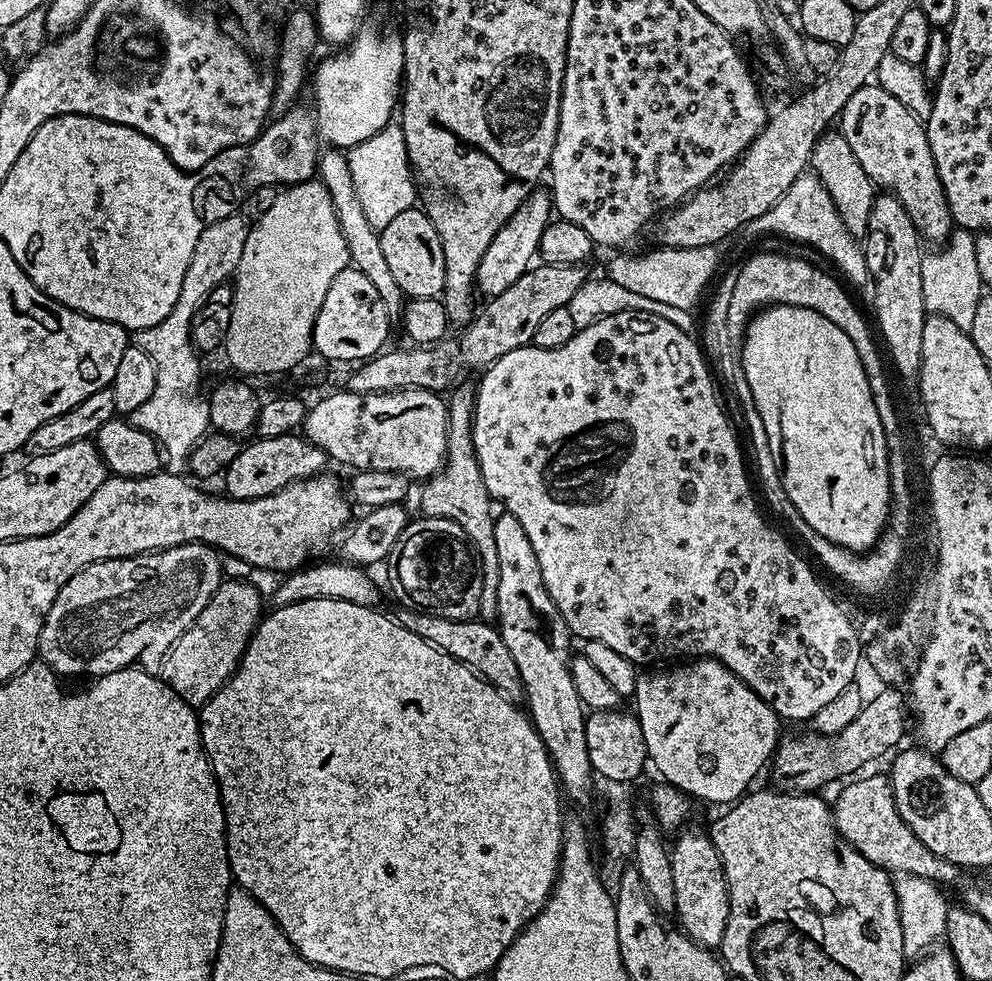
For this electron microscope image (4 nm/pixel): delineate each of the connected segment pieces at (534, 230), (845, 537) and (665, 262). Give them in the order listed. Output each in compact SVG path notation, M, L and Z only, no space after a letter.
M543 190L530 193L526 202L522 202L522 206L514 210L512 217L502 226L502 230L498 230L494 238L490 238L490 246L486 246L486 254L482 254L482 262L478 262L476 290L481 297L491 298L502 294L506 286L518 282L518 278L522 278L522 274L533 267L534 257L542 242L542 234L553 216L554 205L551 195Z
M774 304L752 316L740 345L738 368L753 394L758 423L766 426L772 456L780 463L780 485L786 490L786 498L802 514L806 526L832 544L861 554L875 549L888 523L892 475L888 472L888 443L882 432L882 418L878 418L874 394L854 342L830 318L822 318L814 310Z
M658 246L654 250L630 256L631 253L620 252L612 257L607 266L605 277L634 294L643 295L656 302L669 303L679 309L693 311L699 302L704 288L711 280L718 266L719 249L710 247L665 248Z

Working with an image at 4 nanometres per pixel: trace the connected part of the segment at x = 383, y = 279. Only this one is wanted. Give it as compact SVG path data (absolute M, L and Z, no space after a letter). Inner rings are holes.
M332 146L330 150L321 151L318 161L318 179L326 186L330 194L330 202L336 211L338 226L342 230L342 238L348 243L348 258L351 267L356 268L366 278L370 278L374 290L378 290L382 302L388 311L389 321L396 322L404 315L406 297L404 291L394 282L394 273L390 271L390 265L386 257L382 255L382 242L377 228L370 226L370 218L366 218L366 210L362 210L362 202L358 202L358 190L354 190L354 178L350 174L350 162L347 155L341 149Z

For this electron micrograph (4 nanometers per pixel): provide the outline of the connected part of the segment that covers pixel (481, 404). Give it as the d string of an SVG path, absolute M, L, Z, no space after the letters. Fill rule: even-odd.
M622 310L622 314L610 314L590 326L577 330L574 338L570 338L570 342L566 342L566 346L558 346L554 350L542 350L529 346L502 354L502 358L498 358L483 369L481 376L484 377L481 378L480 384L478 383L476 388L476 413L472 416L472 437L474 438L476 461L482 470L482 482L486 486L489 497L503 511L514 514L514 518L518 518L518 522L522 522L522 530L526 530L526 538L530 538L530 546L534 546L534 554L538 554L538 566L542 566L542 582L546 582L546 590L550 594L550 598L554 598L554 606L558 606L569 633L573 637L581 636L580 640L584 642L597 640L605 643L606 646L610 646L612 650L616 650L618 654L622 654L624 658L637 666L643 666L643 664L652 666L655 665L652 664L655 660L676 662L681 658L715 658L723 662L735 676L742 678L742 682L746 682L746 686L750 686L750 690L754 690L754 694L758 694L758 698L762 698L775 710L781 721L811 721L818 714L818 710L822 710L822 706L826 706L826 702L838 698L838 694L842 694L842 690L846 690L846 686L850 686L857 679L856 667L862 664L862 641L856 635L855 629L850 626L850 622L847 621L840 609L840 604L836 600L832 601L831 594L820 585L820 580L812 573L811 566L774 529L768 528L767 522L764 521L764 516L760 513L755 498L752 497L752 488L748 485L748 472L744 469L744 456L740 453L736 432L728 425L728 416L724 413L719 398L716 397L716 388L712 385L714 376L710 371L709 361L706 359L701 345L697 341L695 344L691 340L692 338L689 333L674 326L674 322L666 322L666 318L658 318L658 314L646 314L646 310Z

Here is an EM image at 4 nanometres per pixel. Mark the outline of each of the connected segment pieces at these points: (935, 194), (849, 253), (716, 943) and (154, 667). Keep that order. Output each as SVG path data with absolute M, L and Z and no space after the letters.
M875 82L863 84L841 110L838 130L850 142L858 166L866 170L877 189L887 190L906 206L910 222L925 241L947 241L954 231L950 206L938 178L938 166L934 166L934 154L930 154L928 129L894 94L886 94Z
M805 170L801 176L794 178L794 186L790 186L790 190L786 190L786 194L782 194L782 198L778 198L778 202L766 210L766 214L752 219L744 230L747 235L777 232L780 236L801 240L802 243L817 248L826 259L833 260L844 271L843 279L849 285L869 283L868 263L864 260L861 241L850 230L846 230L834 206L834 198L830 198L826 186L822 186L820 179L811 170Z
M684 830L670 848L674 866L674 898L676 899L675 919L680 919L679 927L697 944L709 950L719 949L722 934L730 914L728 883L724 877L724 867L720 855L711 839L700 832Z
M195 543L86 565L58 590L58 598L54 598L54 606L50 606L40 631L39 659L60 678L80 676L83 672L92 676L88 678L99 678L133 666L159 673L168 651L220 588L220 559L221 553L211 544Z

